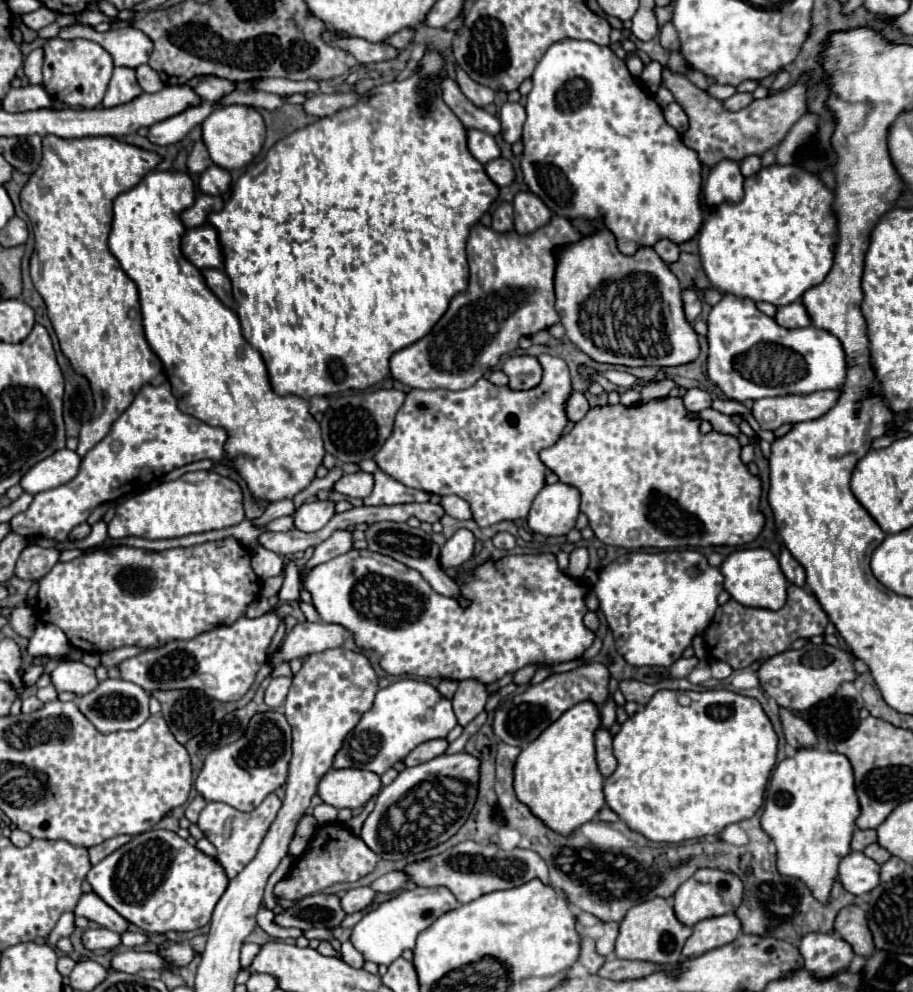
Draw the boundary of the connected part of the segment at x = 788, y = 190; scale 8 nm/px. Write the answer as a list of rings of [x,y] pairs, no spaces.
[[[772,164],[768,168],[762,168],[758,174],[746,178],[744,182],[744,198],[738,202],[738,204],[730,204],[730,202],[724,202],[716,208],[710,210],[710,218],[706,218],[702,230],[700,230],[700,258],[702,258],[702,268],[708,276],[708,280],[712,282],[712,286],[716,290],[724,290],[728,294],[734,294],[734,296],[740,296],[740,298],[750,298],[754,302],[770,302],[774,306],[786,306],[786,304],[792,304],[796,300],[800,300],[800,296],[812,288],[812,286],[818,286],[826,274],[830,272],[832,264],[834,264],[834,248],[836,248],[836,242],[838,242],[838,226],[836,226],[836,216],[834,216],[834,210],[832,210],[832,204],[834,204],[834,194],[832,190],[828,190],[822,180],[818,176],[814,176],[812,172],[802,172],[802,168],[794,168],[794,164]]]

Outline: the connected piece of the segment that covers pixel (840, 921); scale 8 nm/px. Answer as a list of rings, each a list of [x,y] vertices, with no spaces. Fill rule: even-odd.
[[[846,906],[838,912],[834,920],[834,932],[840,934],[854,950],[854,954],[862,958],[870,958],[874,954],[872,934],[866,924],[866,914],[858,906]]]

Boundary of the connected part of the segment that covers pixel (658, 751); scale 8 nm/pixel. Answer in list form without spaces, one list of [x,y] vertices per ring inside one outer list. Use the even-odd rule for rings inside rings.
[[[660,690],[652,696],[650,704],[646,704],[642,710],[638,710],[634,716],[630,716],[620,732],[614,736],[614,756],[618,760],[618,768],[612,776],[604,778],[604,796],[606,796],[606,804],[628,824],[628,828],[640,832],[642,836],[646,836],[648,840],[654,842],[668,842],[668,844],[678,844],[682,840],[690,840],[690,838],[702,838],[708,834],[720,834],[728,824],[752,818],[756,814],[756,810],[762,806],[764,802],[764,790],[770,778],[770,772],[776,764],[776,746],[778,746],[778,738],[776,732],[768,720],[768,716],[764,714],[760,702],[756,698],[746,698],[740,696],[736,692],[730,690],[702,690],[702,692],[682,692],[682,690]],[[680,696],[688,696],[690,704],[682,706],[680,704]]]

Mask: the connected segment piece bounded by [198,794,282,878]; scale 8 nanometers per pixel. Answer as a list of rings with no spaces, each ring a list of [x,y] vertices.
[[[268,794],[264,802],[252,812],[240,812],[222,802],[208,802],[206,808],[200,812],[198,828],[216,846],[216,860],[222,864],[228,878],[234,878],[238,872],[242,872],[242,868],[256,856],[258,844],[262,842],[262,836],[266,836],[266,828],[270,828],[270,824],[274,822],[274,816],[278,814],[280,806],[280,798],[276,794]]]

